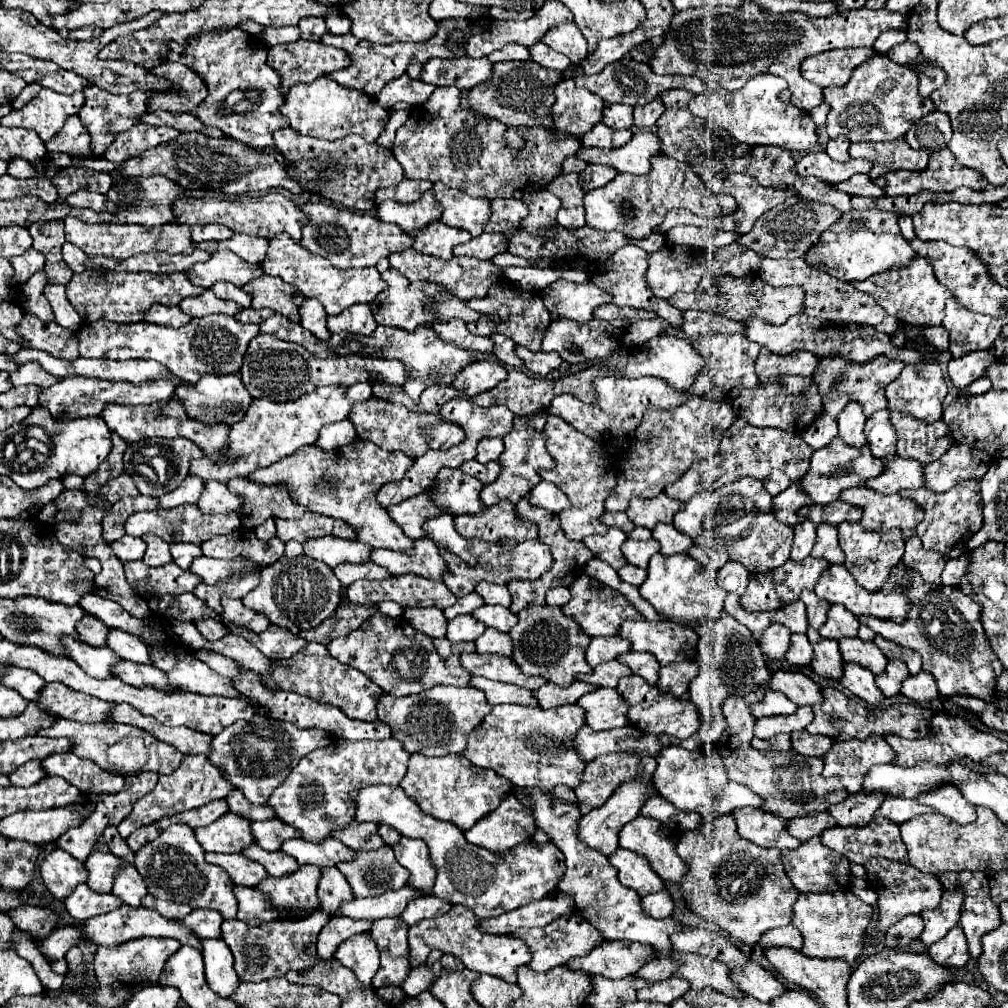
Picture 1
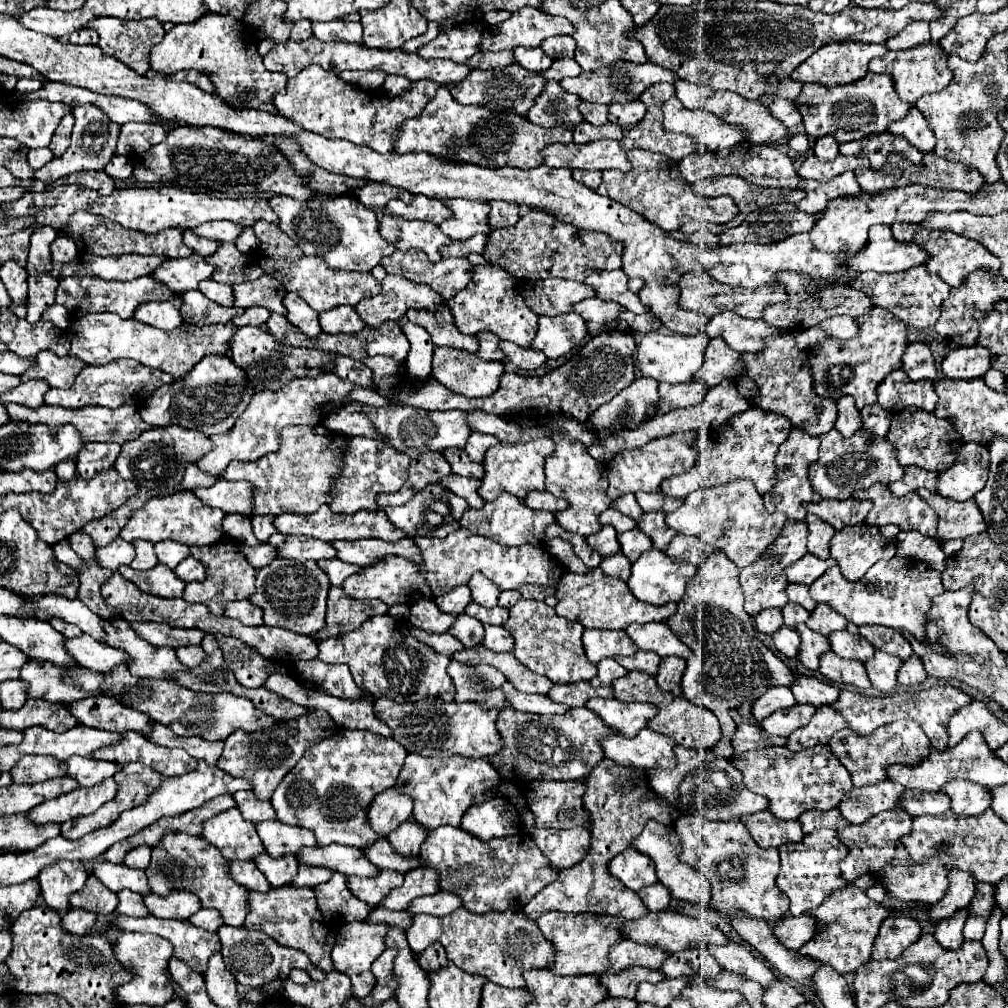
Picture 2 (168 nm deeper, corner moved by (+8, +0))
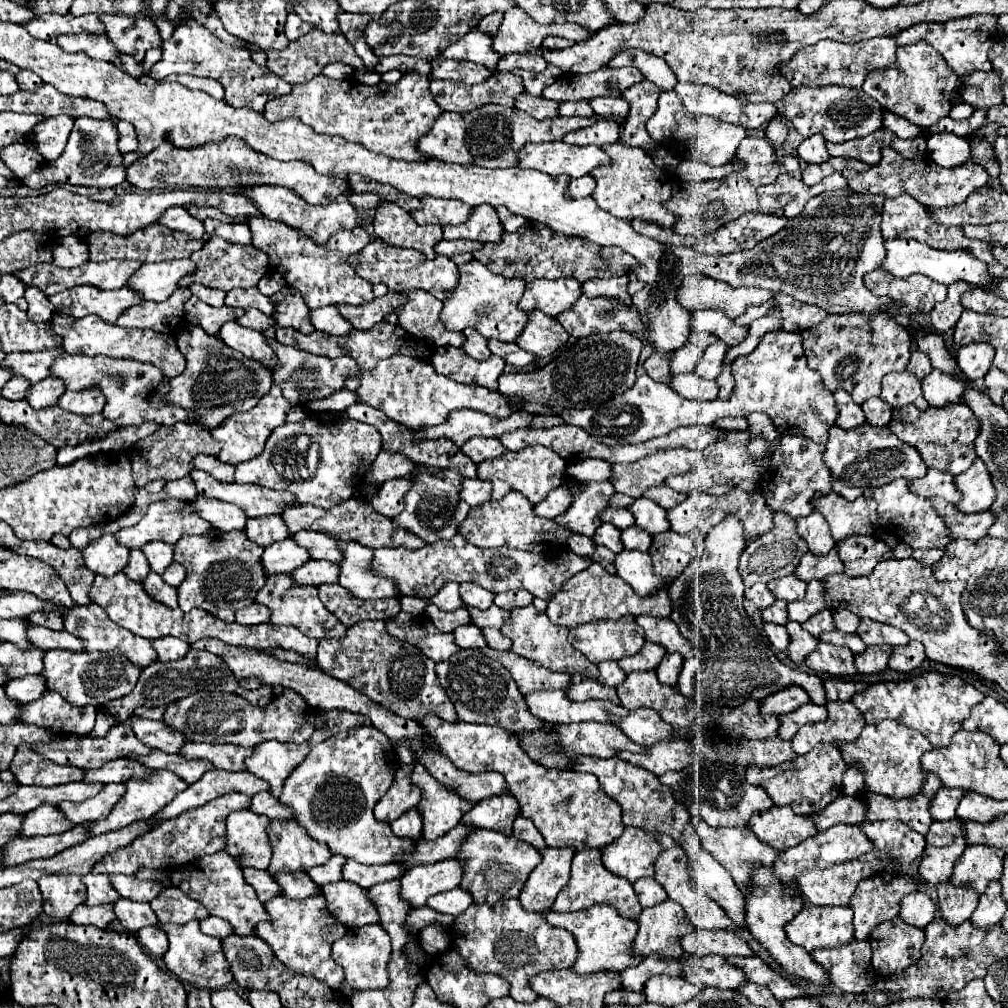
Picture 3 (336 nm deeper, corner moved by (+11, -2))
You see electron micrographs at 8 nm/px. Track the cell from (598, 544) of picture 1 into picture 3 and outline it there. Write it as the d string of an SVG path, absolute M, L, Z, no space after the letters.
M603 523L603 525L595 531L595 535L593 535L593 539L595 539L597 545L609 547L613 553L621 553L621 551L623 551L623 543L621 543L619 537L621 537L621 531L619 531L617 527L613 527L611 523Z

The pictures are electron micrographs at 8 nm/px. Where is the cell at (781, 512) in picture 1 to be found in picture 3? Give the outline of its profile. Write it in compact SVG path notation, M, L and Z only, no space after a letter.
M783 435L771 459L771 467L769 467L771 475L763 479L763 493L767 495L767 505L773 511L789 513L795 519L805 517L813 511L811 499L815 495L831 493L831 473L827 471L821 453L823 453L823 445L817 445L807 437Z

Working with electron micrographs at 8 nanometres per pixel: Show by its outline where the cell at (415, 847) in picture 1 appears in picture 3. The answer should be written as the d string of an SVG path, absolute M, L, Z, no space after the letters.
M417 809L407 811L399 819L395 819L395 823L391 823L391 829L401 839L419 839L419 837L423 837L423 821L421 821L419 811Z

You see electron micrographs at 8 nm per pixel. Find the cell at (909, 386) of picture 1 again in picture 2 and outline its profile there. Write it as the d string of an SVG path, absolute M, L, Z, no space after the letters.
M896 369L886 375L878 387L878 403L888 411L902 411L906 407L918 407L934 411L938 395L932 381L910 381L904 369Z

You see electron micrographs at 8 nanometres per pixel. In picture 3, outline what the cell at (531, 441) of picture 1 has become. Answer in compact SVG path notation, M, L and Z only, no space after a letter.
M531 445L531 447L525 447L523 451L517 451L517 453L507 451L501 457L487 459L485 463L479 463L477 475L483 481L491 481L491 485L493 485L491 499L493 501L499 501L509 491L517 491L517 493L525 495L527 501L531 501L535 505L541 499L545 499L549 491L553 491L555 487L559 487L565 481L565 467L567 467L565 459L561 459L555 451L551 451L543 445Z

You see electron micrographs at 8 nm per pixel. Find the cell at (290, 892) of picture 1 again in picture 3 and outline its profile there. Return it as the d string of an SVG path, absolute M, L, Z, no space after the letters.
M333 855L327 863L323 865L317 865L317 867L311 867L307 871L307 875L319 885L327 885L327 883L333 883L333 881L341 881L341 867L343 867L343 855Z

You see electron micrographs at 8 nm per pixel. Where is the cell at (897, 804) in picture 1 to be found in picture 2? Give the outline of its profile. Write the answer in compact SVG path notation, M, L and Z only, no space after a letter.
M910 789L902 795L900 805L906 809L906 813L914 815L940 815L950 809L950 797L942 791L934 793L910 793Z

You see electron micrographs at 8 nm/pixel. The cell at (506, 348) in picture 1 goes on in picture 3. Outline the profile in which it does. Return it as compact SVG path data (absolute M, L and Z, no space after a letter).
M467 329L465 333L465 343L463 343L463 351L467 355L471 355L477 361L483 361L487 357L491 357L491 351L487 347L487 339L483 335L479 335L479 331L475 329Z

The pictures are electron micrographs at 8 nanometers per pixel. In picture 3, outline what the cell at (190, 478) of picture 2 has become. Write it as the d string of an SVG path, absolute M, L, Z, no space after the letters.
M197 455L191 463L195 471L205 471L209 473L213 479L219 479L223 483L233 483L233 471L235 467L233 465L225 465L225 463L219 463L219 459L211 457L211 455Z

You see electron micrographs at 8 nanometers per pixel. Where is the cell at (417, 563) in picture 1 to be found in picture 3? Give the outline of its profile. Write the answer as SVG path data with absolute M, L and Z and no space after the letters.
M299 531L293 537L297 543L307 547L307 551L311 551L311 559L325 559L331 563L343 561L343 549L339 545L339 539L333 539L331 535L315 531L303 531L303 533Z

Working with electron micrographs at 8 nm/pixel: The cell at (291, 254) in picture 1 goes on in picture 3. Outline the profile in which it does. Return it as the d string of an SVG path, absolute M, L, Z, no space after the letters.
M265 217L249 219L249 229L253 233L253 247L269 255L269 267L281 273L287 285L295 287L303 295L309 309L343 303L365 305L375 299L373 285L361 279L347 263L347 255L353 251L351 247L365 247L371 241L367 231L339 231L339 235L331 237L331 243L327 243L327 247L319 247L317 243L299 235L285 223L271 221Z

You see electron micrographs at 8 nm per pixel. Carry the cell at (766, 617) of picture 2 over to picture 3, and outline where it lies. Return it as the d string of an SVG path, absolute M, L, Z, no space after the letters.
M775 601L771 607L763 609L761 611L761 619L765 623L777 623L777 625L785 625L789 619L787 619L787 603L783 601Z

